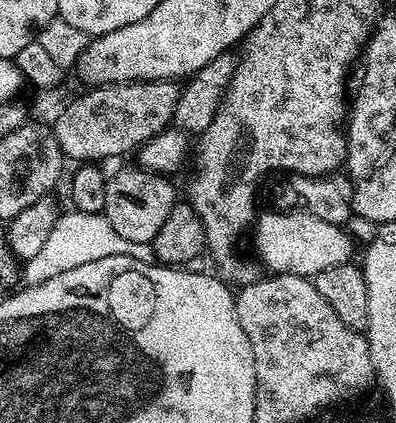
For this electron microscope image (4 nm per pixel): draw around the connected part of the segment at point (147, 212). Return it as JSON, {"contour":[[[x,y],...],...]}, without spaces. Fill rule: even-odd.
{"contour":[[[135,169],[136,171],[120,171],[116,176],[111,176],[106,185],[106,205],[102,214],[108,218],[110,225],[114,225],[114,233],[118,237],[126,237],[131,243],[151,244],[154,237],[158,237],[158,229],[162,229],[162,221],[170,217],[170,209],[178,202],[176,191],[167,183],[167,178],[151,173],[146,169]]]}

